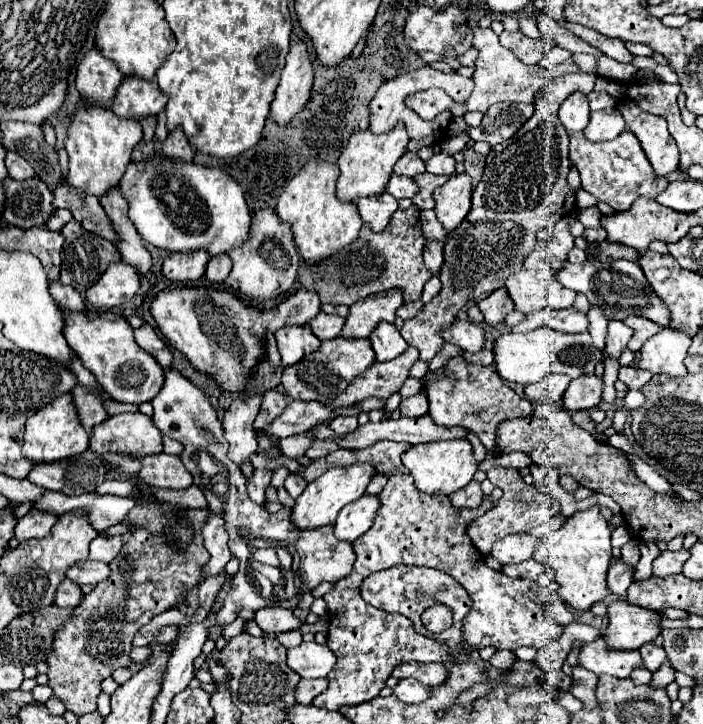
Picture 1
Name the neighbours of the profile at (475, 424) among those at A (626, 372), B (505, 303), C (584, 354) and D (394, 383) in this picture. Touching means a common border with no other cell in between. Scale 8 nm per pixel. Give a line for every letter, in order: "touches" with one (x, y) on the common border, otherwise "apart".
A: apart
B: apart
C: touches (498, 373)
D: apart

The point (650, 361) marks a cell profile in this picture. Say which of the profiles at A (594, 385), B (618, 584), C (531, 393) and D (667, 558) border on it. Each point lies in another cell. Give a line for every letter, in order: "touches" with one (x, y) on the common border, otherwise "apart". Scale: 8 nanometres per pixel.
A: apart
B: apart
C: apart
D: apart

